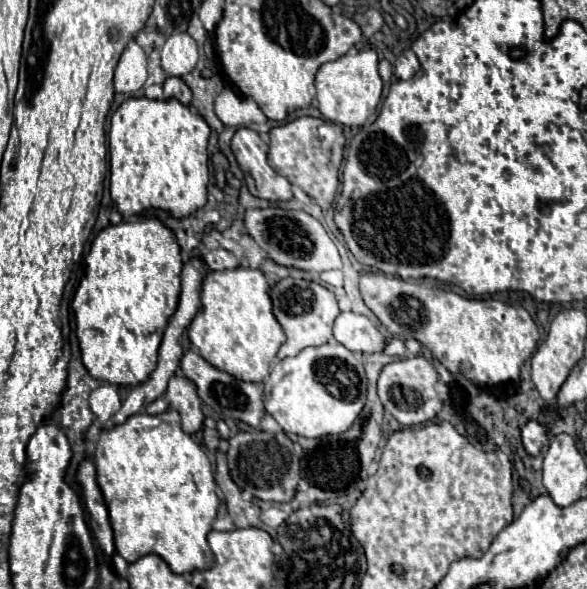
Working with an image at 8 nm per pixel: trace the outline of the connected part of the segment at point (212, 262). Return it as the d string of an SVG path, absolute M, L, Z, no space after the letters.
M213 249L205 255L205 263L209 269L235 269L239 267L239 259L225 249Z

